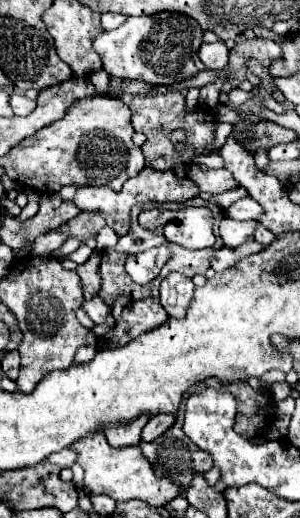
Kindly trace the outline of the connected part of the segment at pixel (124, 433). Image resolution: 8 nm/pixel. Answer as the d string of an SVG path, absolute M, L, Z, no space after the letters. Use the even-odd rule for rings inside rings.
M149 415L147 417L139 417L135 423L131 425L123 425L119 429L107 429L105 431L105 437L107 441L113 445L113 447L133 447L133 445L139 445L141 441L141 431L147 423Z

